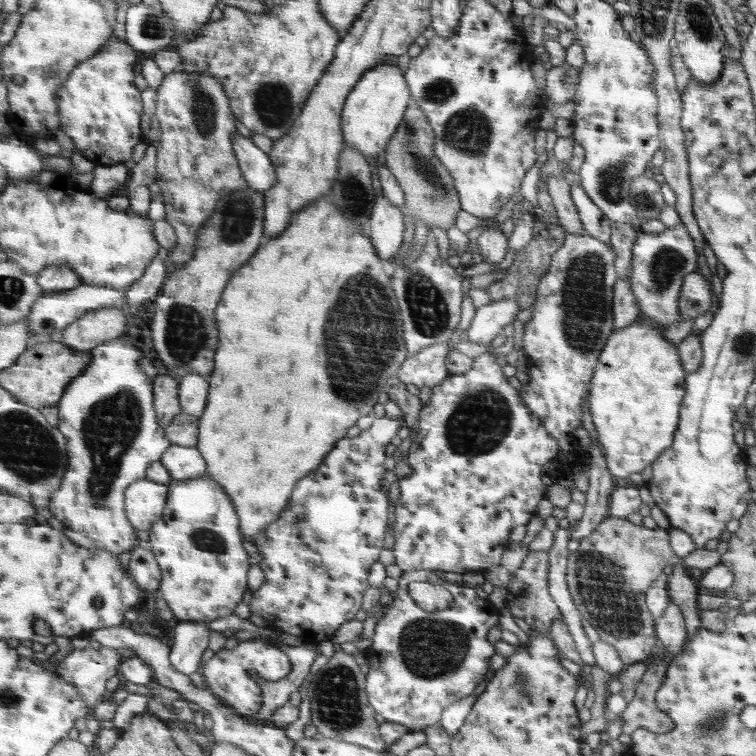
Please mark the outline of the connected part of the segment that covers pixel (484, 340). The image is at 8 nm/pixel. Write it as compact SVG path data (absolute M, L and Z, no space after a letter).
M514 299L492 301L475 310L470 327L465 331L468 342L488 345L495 336L508 332L521 308Z

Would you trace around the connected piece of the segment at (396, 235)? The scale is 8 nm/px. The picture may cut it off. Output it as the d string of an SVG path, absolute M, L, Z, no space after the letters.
M384 193L375 197L368 232L374 248L377 249L377 255L382 260L390 260L392 255L397 254L402 244L404 222L398 207Z

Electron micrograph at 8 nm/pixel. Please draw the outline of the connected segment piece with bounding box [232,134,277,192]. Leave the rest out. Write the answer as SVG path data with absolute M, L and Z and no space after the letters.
M249 135L234 136L232 141L237 161L240 162L240 169L248 181L248 186L260 192L267 191L277 178L274 165L266 152L256 147Z

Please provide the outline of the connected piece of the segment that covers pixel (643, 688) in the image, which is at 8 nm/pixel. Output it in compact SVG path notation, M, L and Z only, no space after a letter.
M659 660L655 665L650 665L645 672L644 678L641 679L640 686L637 687L637 694L633 696L633 699L627 704L624 711L619 714L620 718L624 720L622 727L622 734L632 734L639 728L647 728L651 733L665 733L672 731L675 724L673 720L656 705L656 694L660 690L662 683L665 682L666 675L668 674L668 668L670 660Z

